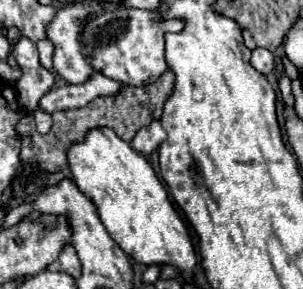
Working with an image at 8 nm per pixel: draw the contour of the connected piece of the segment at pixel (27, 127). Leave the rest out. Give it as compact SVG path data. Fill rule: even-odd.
M166 71L152 85L124 87L114 97L98 97L80 109L56 111L56 113L52 113L52 127L46 135L40 135L36 131L34 117L32 117L32 113L28 113L16 127L20 141L22 141L20 161L22 163L40 163L40 167L44 167L44 171L56 171L56 167L60 167L60 171L68 171L68 147L72 143L80 143L80 139L84 139L84 135L96 127L112 127L112 131L116 131L116 135L120 139L130 143L140 127L150 125L150 121L154 121L154 119L160 119L164 103L168 101L168 95L172 95L172 87L174 87L174 75L172 75L172 71Z

